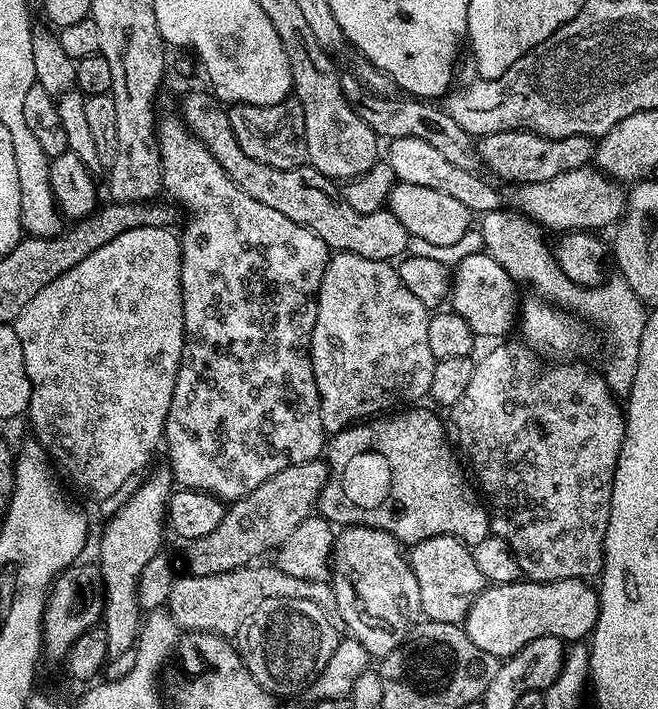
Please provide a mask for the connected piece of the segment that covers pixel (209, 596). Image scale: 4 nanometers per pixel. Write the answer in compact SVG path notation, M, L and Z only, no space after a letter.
M251 564L247 568L236 568L226 574L193 576L180 575L173 581L168 595L167 611L179 629L195 632L212 632L225 638L235 637L237 630L264 601L270 598L312 599L321 608L333 607L332 586L327 581L310 582L285 574L275 564L262 566Z

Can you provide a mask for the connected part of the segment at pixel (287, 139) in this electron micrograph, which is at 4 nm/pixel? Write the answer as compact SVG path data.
M295 98L270 106L232 104L227 109L227 114L230 118L230 130L234 130L234 138L238 138L238 146L242 146L242 150L250 158L258 162L266 162L266 166L275 168L298 168L307 161L304 111Z

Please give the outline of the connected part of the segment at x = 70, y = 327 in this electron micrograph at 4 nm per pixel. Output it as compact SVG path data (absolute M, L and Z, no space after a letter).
M171 227L126 230L98 250L94 250L88 258L83 258L82 262L66 270L60 277L54 278L49 285L30 299L26 308L15 320L14 327L18 334L18 342L22 342L22 358L26 358L26 374L30 378L32 387L30 406L26 413L26 420L32 423L31 435L37 444L44 447L45 457L61 473L68 472L69 478L82 491L97 496L97 501L115 497L119 493L119 488L131 476L140 471L143 473L153 463L152 455L155 454L156 447L161 447L166 414L170 410L170 398L174 398L174 382L178 378L178 366L182 362L184 349L184 303L182 302L181 278L180 238Z

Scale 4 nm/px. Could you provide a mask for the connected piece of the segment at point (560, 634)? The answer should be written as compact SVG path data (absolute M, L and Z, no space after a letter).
M521 578L513 584L494 584L485 587L472 603L462 621L464 633L485 654L501 658L513 656L526 642L534 638L556 636L565 642L580 642L596 625L600 597L588 580L559 580L546 582Z

